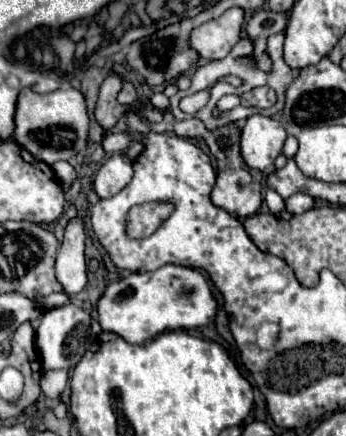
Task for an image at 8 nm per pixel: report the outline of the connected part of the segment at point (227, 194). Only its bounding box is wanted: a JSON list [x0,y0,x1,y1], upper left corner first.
[163,110,263,218]

